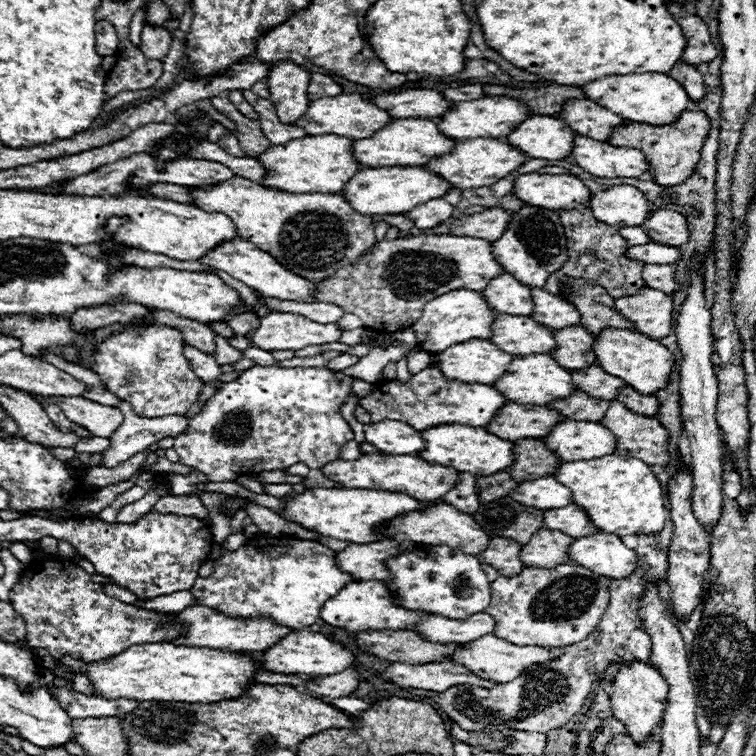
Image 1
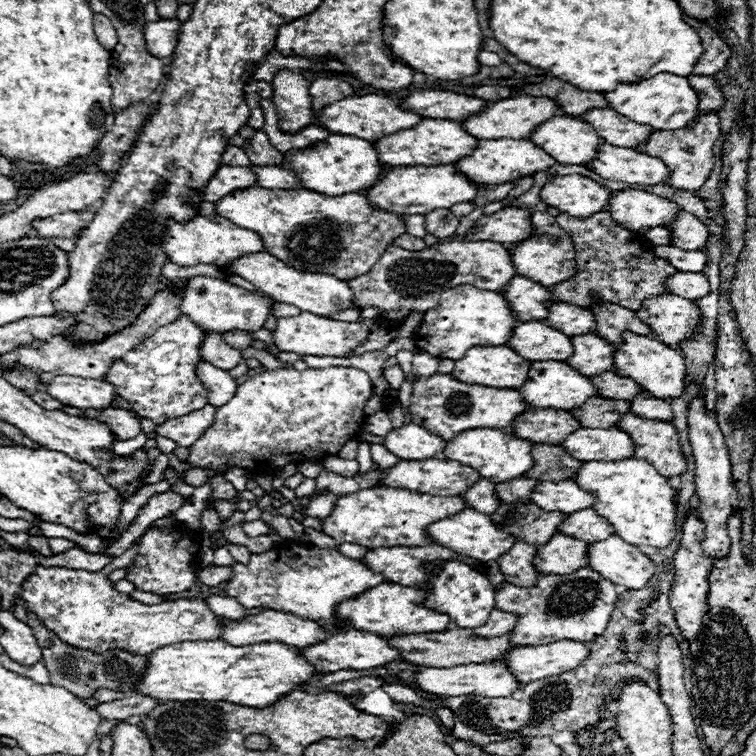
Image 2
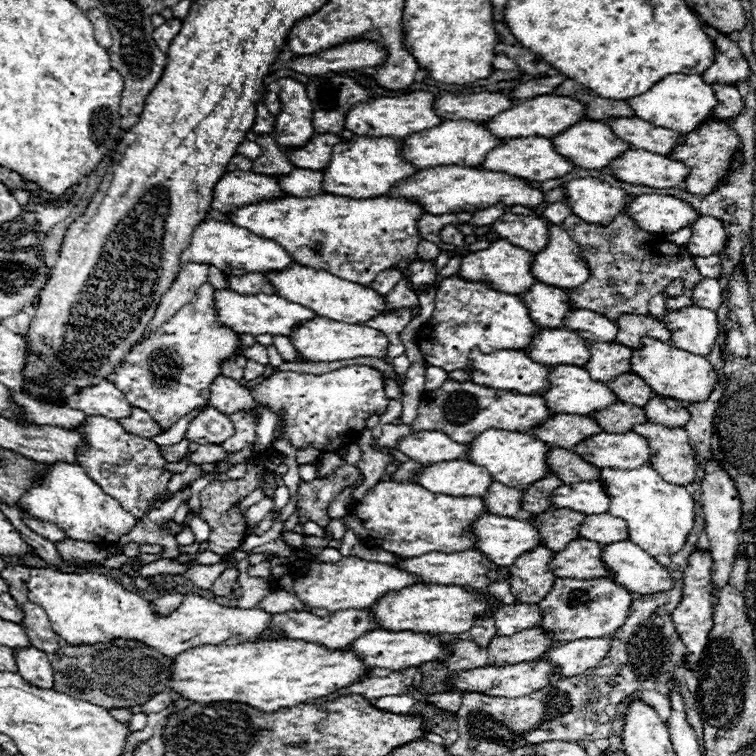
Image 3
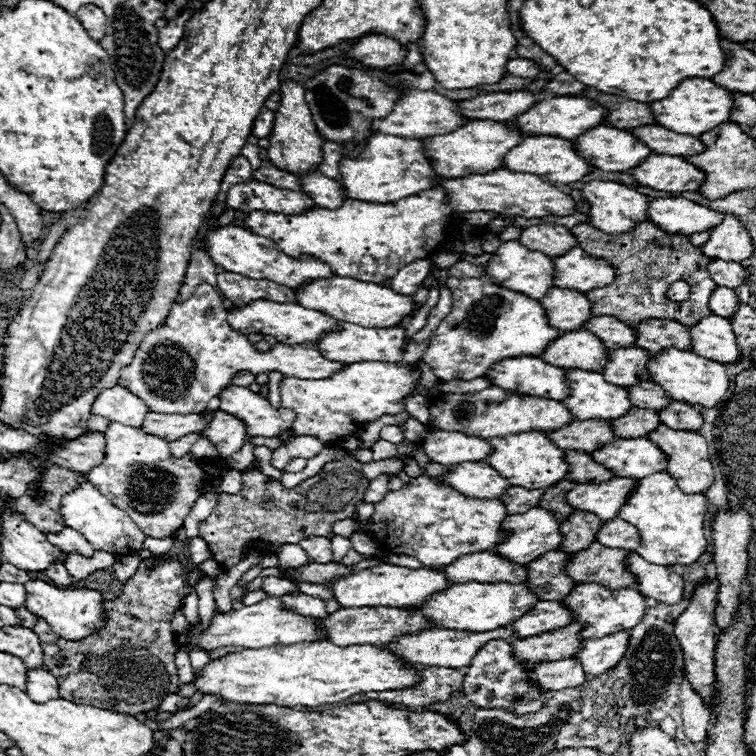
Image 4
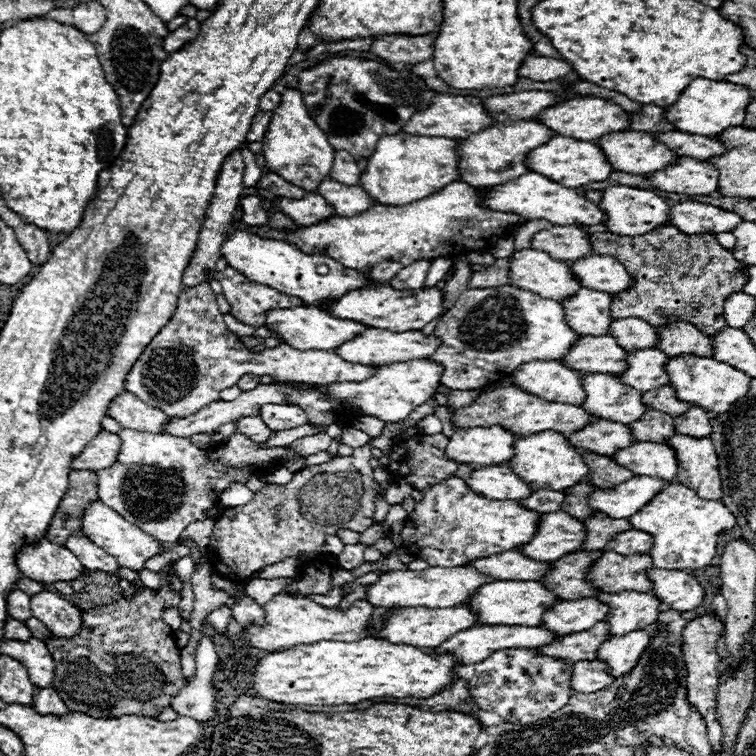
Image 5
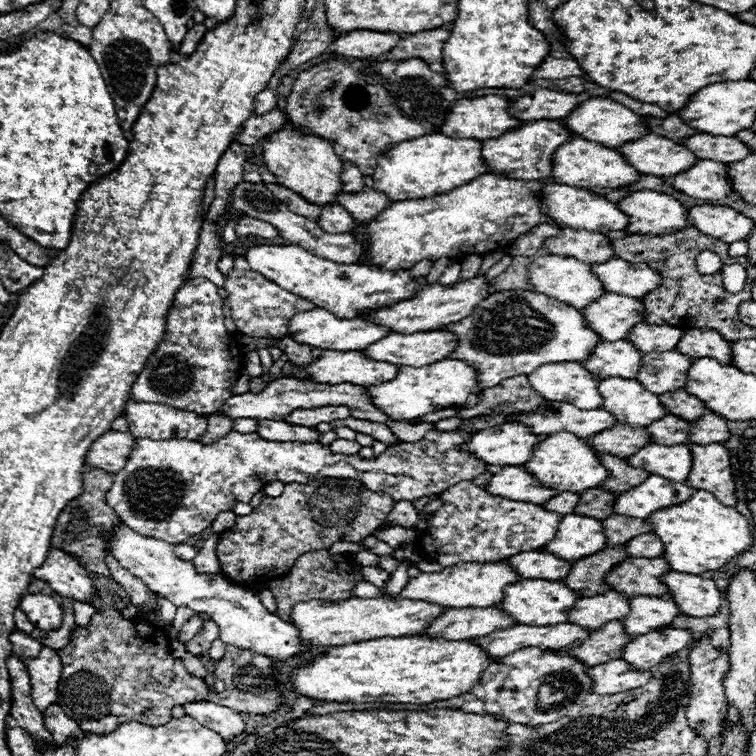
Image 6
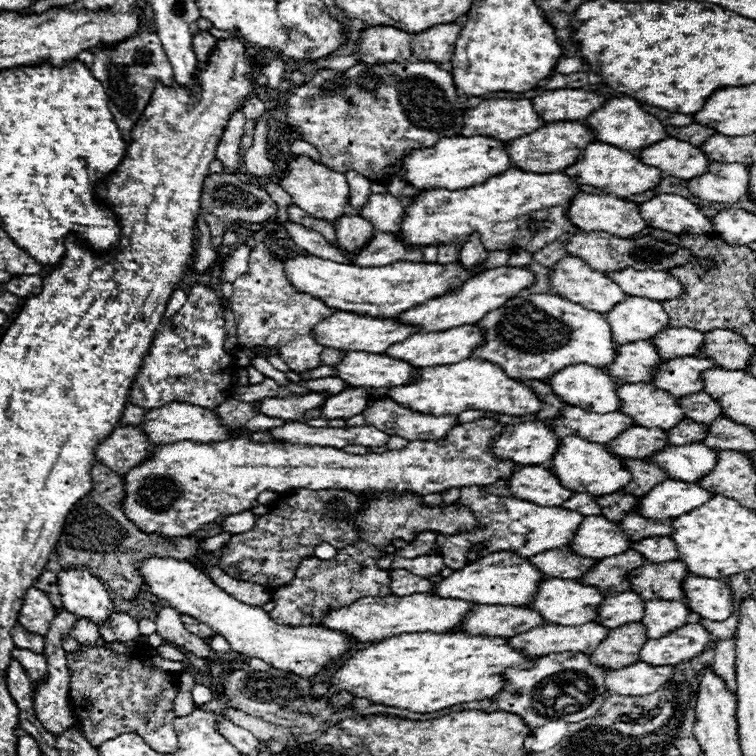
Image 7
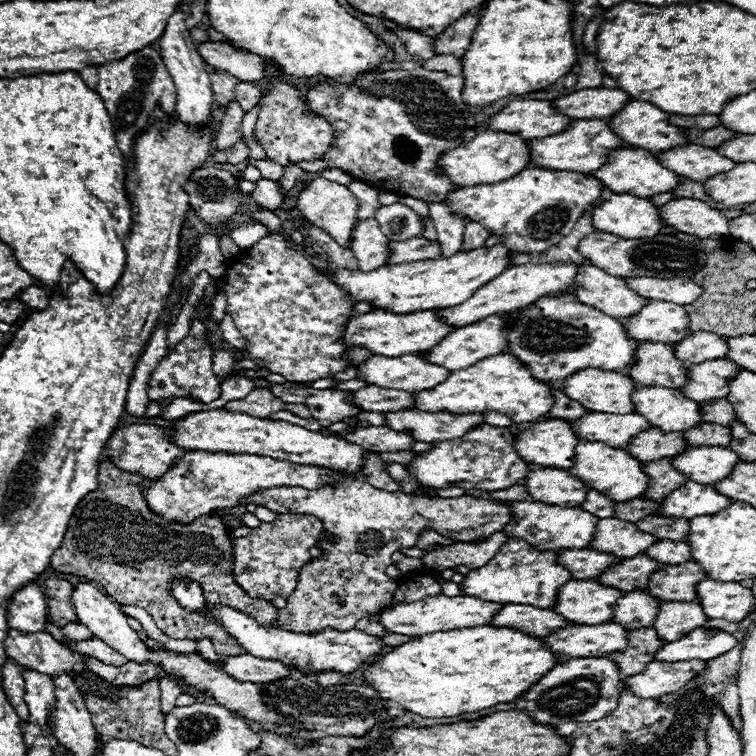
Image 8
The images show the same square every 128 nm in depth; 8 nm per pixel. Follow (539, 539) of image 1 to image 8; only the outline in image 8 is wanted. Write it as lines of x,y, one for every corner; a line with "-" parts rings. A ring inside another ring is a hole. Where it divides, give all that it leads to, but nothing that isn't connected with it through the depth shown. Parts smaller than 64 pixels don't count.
696,562
676,566
664,564
650,574
646,592
666,602
694,602
696,584
706,578
708,576
704,576
704,570

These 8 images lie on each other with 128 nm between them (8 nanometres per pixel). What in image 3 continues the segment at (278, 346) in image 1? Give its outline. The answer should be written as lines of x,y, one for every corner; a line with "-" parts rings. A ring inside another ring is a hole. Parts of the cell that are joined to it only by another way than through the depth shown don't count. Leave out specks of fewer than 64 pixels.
314,316
312,320
296,324
292,328
290,342
296,348
296,352
302,354
304,360
312,360
312,362
334,362
334,360
348,360
348,358
362,358
362,356
386,358
386,350
388,350
388,338
382,332
360,324
328,320
322,316

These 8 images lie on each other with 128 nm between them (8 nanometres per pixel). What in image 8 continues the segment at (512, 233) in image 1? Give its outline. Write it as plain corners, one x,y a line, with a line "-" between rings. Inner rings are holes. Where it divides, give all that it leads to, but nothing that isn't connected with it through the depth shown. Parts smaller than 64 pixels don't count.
626,278
630,290
636,290
644,298
654,298
662,302
674,304
692,304
696,296
700,296
700,286
696,286
690,278

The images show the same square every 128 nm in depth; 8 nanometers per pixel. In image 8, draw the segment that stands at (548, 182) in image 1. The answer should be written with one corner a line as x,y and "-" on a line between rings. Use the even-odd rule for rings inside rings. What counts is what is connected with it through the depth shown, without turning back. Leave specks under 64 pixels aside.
674,198
668,204
660,206
662,220
684,232
698,238
708,236
728,236
728,220
720,214
720,210
710,208
708,204
692,198

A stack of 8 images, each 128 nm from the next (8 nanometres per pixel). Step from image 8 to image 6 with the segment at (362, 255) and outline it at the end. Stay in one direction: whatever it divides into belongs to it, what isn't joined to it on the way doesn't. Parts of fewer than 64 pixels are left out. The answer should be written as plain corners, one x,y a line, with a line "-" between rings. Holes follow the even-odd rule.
326,204
320,208
322,212
316,224
320,224
320,228
326,232
350,232
356,226
356,220
352,220
352,216
340,204

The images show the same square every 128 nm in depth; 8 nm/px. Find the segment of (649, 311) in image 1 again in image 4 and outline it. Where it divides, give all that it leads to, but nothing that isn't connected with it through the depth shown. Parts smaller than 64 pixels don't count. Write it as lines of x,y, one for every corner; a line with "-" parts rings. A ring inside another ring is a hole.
704,316
698,320
696,326
690,328
692,338
692,352
716,362
736,362
738,348
736,338
732,334
732,326
722,316

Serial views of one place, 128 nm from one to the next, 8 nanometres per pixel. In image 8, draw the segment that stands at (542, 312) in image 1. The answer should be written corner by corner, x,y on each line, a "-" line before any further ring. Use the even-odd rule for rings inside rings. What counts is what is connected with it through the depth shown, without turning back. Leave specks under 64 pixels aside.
690,332
674,348
674,356
684,362
704,362
726,356
726,340
712,332

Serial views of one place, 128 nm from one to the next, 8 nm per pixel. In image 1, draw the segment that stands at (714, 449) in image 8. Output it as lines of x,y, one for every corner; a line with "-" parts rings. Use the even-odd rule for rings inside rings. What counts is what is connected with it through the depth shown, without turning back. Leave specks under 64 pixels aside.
562,420
542,442
562,460
590,460
614,452
616,438
596,422

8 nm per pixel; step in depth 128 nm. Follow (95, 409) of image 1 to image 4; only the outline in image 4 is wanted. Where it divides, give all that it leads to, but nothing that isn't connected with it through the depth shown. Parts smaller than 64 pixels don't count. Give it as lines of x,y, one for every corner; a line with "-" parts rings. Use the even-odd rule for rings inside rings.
148,412
144,418
144,424
140,426
142,432
164,438
168,442
182,438
186,434
192,432
200,432
200,428
204,428
204,424
214,416
208,414
206,418
200,418
198,414
188,414
188,416
180,416
180,414
158,414
158,412

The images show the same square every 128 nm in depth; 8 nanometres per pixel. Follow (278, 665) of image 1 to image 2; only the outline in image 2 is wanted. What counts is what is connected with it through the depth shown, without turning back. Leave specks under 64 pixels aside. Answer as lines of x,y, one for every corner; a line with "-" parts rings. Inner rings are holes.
348,630
340,632
336,636
330,636
318,644
310,644
300,650
302,656
318,670
318,672
338,672
338,670
368,670
376,666
384,666
388,662
394,662
400,658
400,652
396,648
390,648
384,636
370,634
370,632
358,632

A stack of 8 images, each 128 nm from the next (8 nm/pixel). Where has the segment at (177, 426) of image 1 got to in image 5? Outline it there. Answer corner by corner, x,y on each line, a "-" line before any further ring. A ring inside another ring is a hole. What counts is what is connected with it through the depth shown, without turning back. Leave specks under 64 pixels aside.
244,416
234,420
234,424
236,424
236,432
248,436
254,442
264,442
272,434
272,430
266,428
258,416

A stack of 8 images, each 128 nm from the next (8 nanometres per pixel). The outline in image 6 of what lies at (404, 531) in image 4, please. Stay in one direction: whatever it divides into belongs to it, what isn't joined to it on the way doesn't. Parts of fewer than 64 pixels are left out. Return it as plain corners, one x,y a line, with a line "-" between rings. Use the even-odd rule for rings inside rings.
462,480
438,498
442,506
426,514
428,528
418,534
418,552
438,564
454,566
460,562
496,562
526,550
540,550
548,544
562,520
560,514
548,512
530,502
516,502
488,494
474,482

